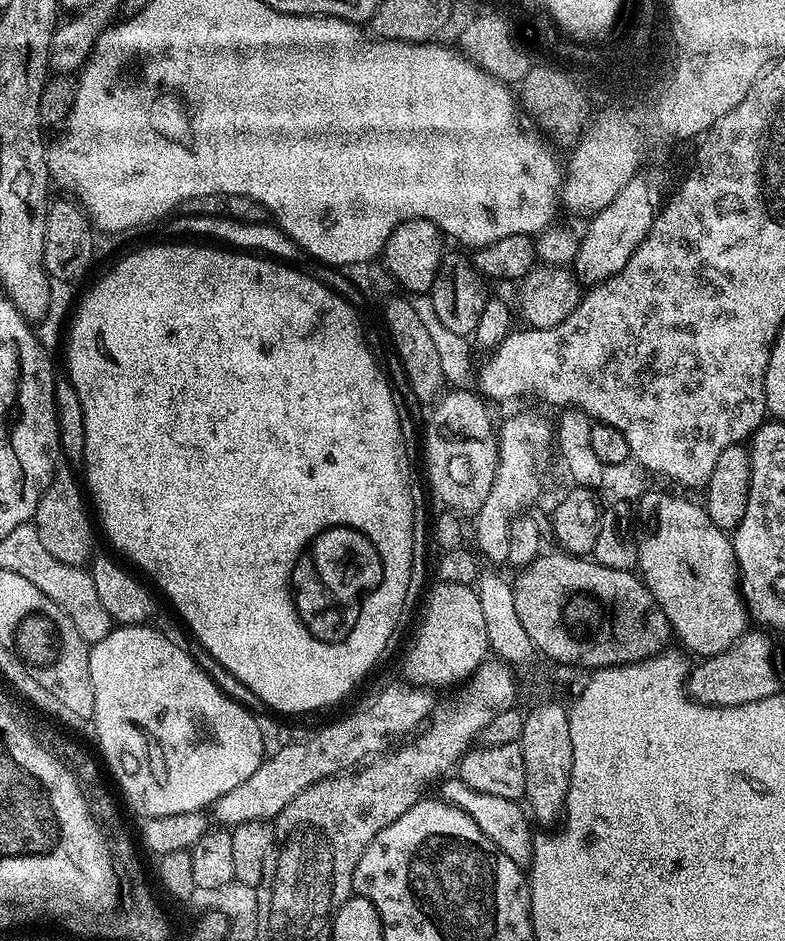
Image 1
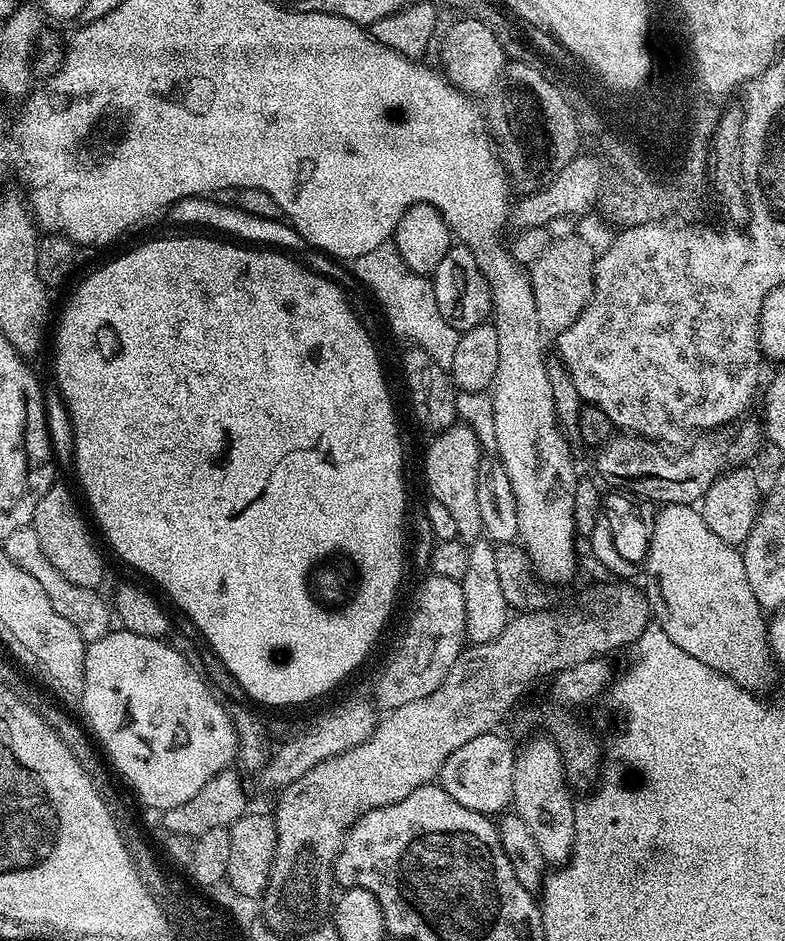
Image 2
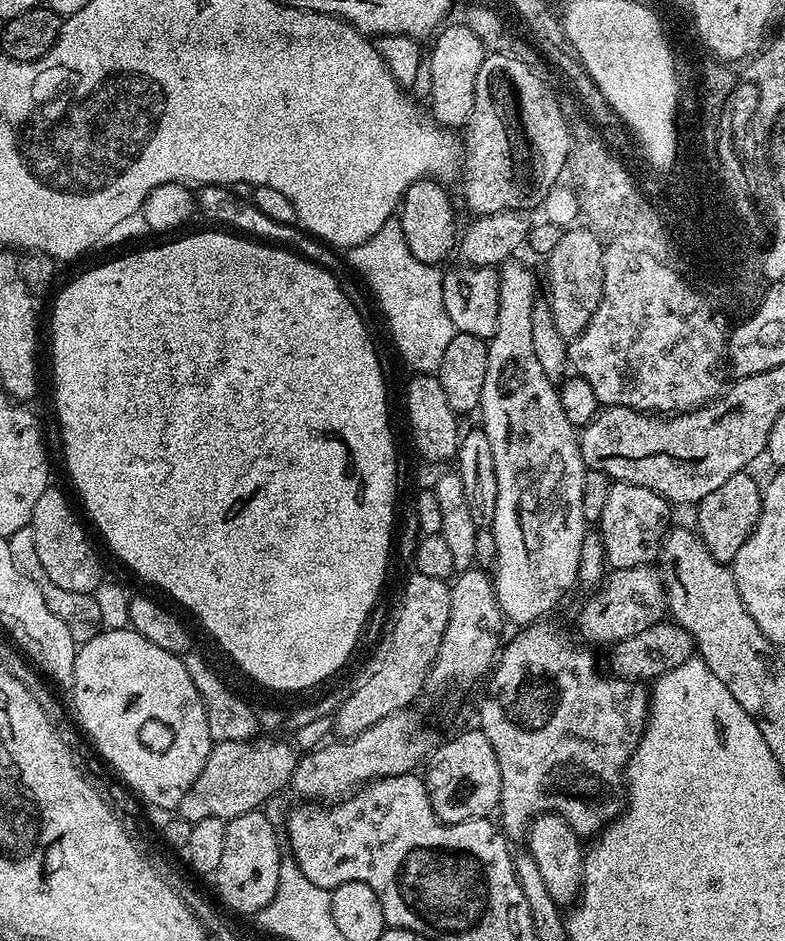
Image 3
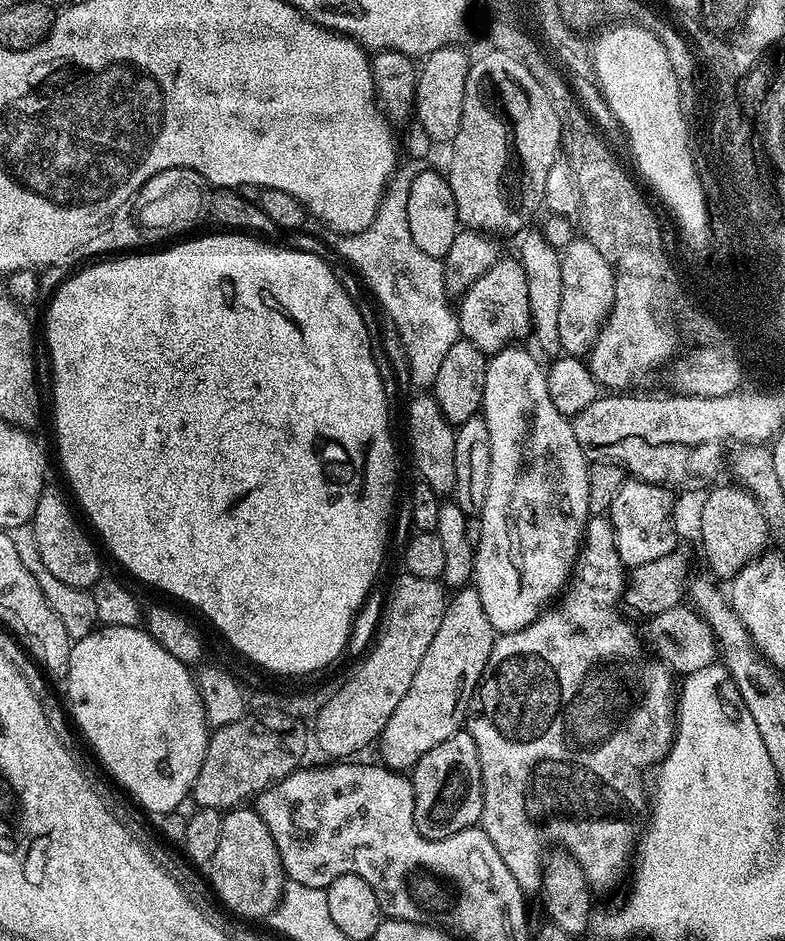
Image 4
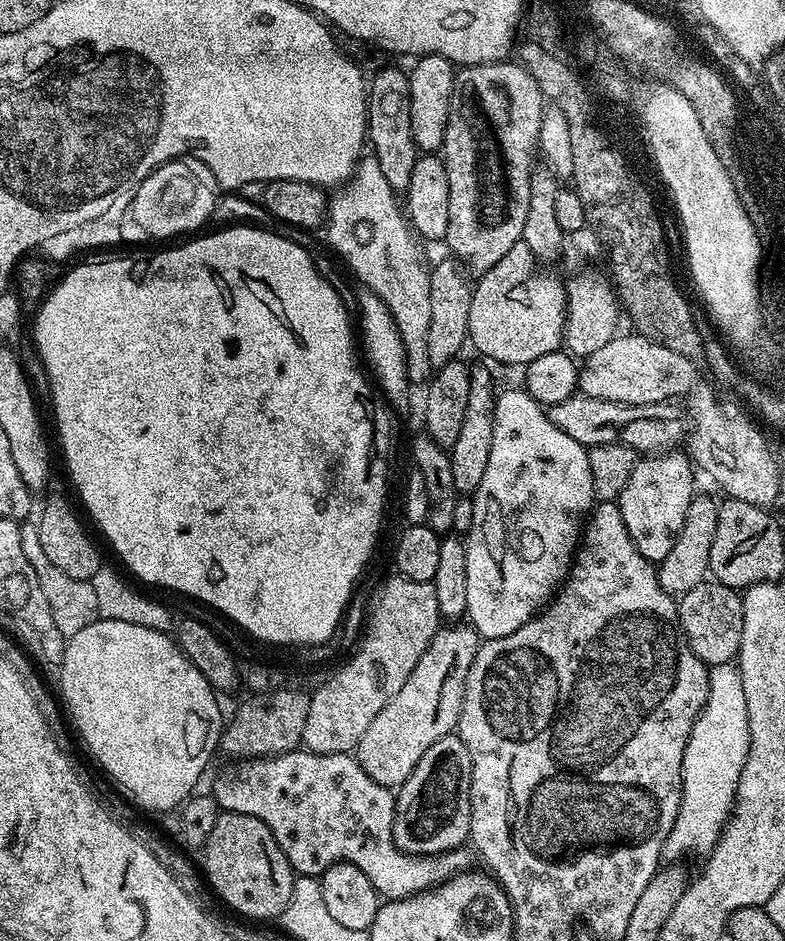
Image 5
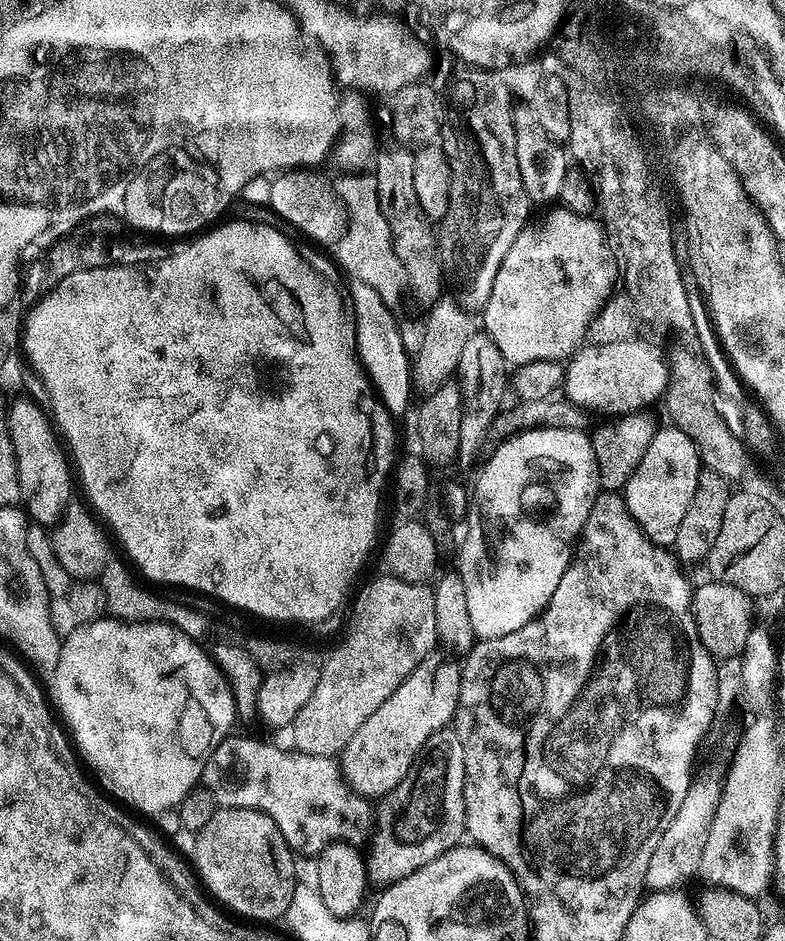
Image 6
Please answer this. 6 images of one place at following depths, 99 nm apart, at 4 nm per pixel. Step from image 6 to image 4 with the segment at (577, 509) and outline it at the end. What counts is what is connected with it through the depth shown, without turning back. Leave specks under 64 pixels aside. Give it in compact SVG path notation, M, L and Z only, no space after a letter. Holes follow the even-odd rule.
M509 346L495 353L488 361L486 378L484 379L484 403L482 415L490 430L490 486L486 486L486 502L478 517L480 522L480 538L475 541L474 555L476 561L472 567L474 587L482 598L482 610L486 610L486 618L490 618L497 633L517 632L530 622L539 618L541 612L549 607L563 593L576 564L576 555L584 538L584 526L588 522L588 466L589 459L585 456L582 446L578 446L578 438L574 438L571 419L558 412L547 390L545 369L541 366L524 346Z

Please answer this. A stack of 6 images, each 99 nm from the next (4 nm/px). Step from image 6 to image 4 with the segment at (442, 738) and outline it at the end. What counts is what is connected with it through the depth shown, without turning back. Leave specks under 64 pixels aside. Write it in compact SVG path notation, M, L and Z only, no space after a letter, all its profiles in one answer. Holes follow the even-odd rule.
M467 730L456 732L446 738L446 742L438 742L434 750L426 750L415 768L411 769L410 779L414 790L414 826L418 834L428 840L441 840L479 825L482 814L482 770L478 746L474 746L474 738Z

